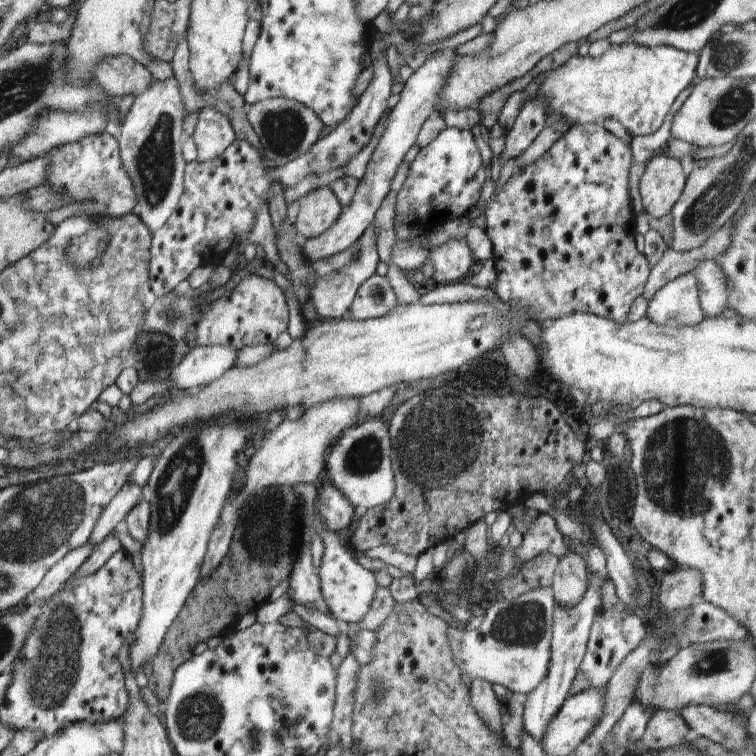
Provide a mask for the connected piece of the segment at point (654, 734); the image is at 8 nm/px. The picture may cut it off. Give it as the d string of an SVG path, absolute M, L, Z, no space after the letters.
M656 711L650 717L639 745L645 751L677 747L690 735L689 726L679 712Z

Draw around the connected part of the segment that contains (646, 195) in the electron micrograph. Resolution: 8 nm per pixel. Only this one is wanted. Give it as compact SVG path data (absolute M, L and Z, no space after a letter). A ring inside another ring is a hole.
M664 151L655 153L648 160L639 181L643 210L648 216L668 215L671 206L680 198L686 179L676 157Z

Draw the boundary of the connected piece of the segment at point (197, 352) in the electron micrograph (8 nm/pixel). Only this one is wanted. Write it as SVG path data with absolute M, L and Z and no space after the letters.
M189 345L168 374L168 382L180 390L194 390L234 367L236 349L224 345Z

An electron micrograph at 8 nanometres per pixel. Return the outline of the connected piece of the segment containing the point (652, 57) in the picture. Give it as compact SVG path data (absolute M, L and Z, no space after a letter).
M630 41L611 46L598 57L579 54L571 56L556 69L543 73L544 79L534 98L541 97L545 101L545 110L550 114L559 114L566 120L568 127L586 123L601 124L607 118L614 118L626 128L631 137L654 134L660 128L678 94L696 80L695 70L698 61L698 53L664 45L647 47Z

